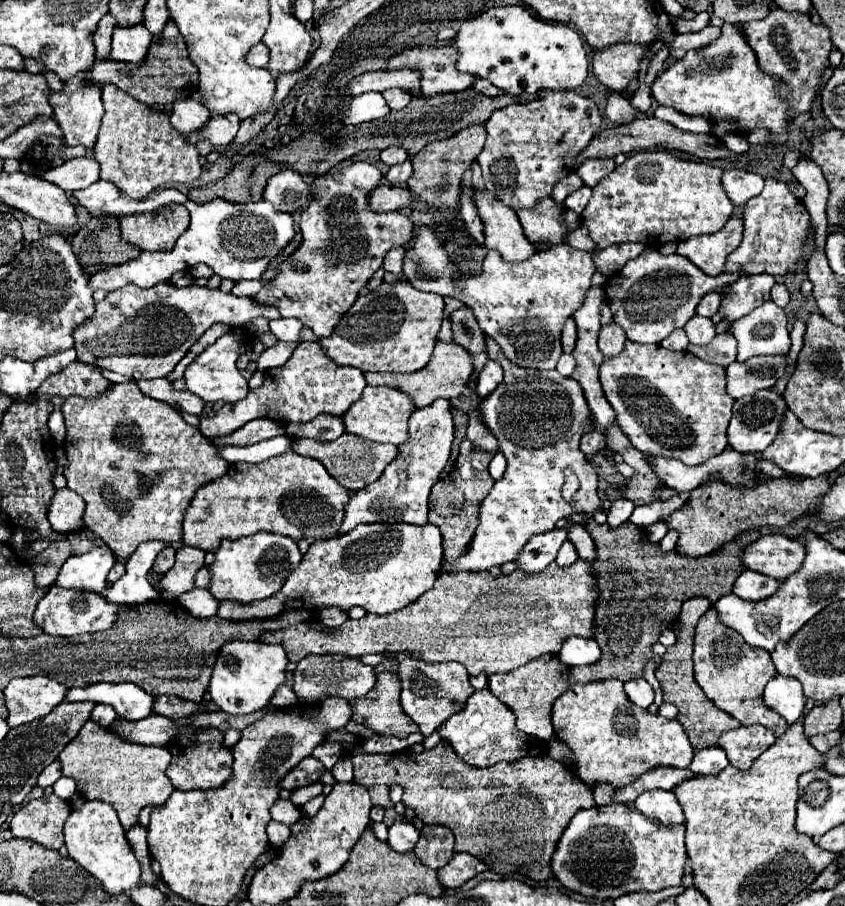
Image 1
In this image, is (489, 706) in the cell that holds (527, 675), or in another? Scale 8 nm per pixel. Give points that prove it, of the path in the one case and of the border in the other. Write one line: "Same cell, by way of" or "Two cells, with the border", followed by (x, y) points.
Two cells, with the border (490, 690), (497, 699), (500, 699), (505, 705), (509, 706), (509, 709), (513, 710), (516, 717), (515, 725), (519, 728), (519, 731), (547, 743)

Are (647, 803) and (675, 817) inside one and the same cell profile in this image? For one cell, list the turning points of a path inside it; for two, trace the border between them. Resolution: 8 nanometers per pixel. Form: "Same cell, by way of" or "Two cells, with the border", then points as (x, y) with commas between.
Same cell, by way of (664, 806)

